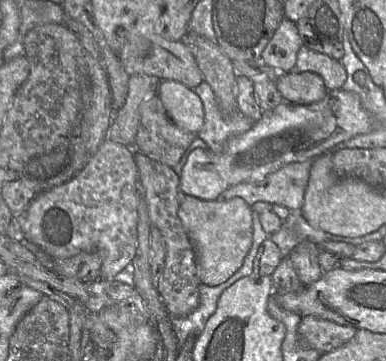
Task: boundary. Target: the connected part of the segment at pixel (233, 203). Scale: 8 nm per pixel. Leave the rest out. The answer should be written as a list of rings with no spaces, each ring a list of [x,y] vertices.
[[[184,196],[178,216],[194,248],[201,283],[220,285],[243,265],[253,243],[252,213],[251,207],[239,197],[220,202]]]

